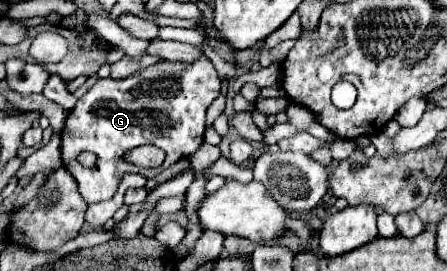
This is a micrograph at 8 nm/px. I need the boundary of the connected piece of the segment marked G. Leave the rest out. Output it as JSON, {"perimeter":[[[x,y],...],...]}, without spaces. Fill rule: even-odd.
{"perimeter":[[[200,56],[194,62],[160,60],[136,74],[114,80],[98,80],[74,106],[62,138],[64,168],[76,178],[78,192],[88,204],[110,200],[124,174],[134,172],[154,178],[174,162],[194,154],[206,130],[206,110],[220,94],[220,76],[210,58]],[[140,144],[156,144],[166,152],[166,160],[158,168],[138,168],[124,160],[124,154]],[[80,152],[94,152],[96,164],[84,168],[78,162]]]}

